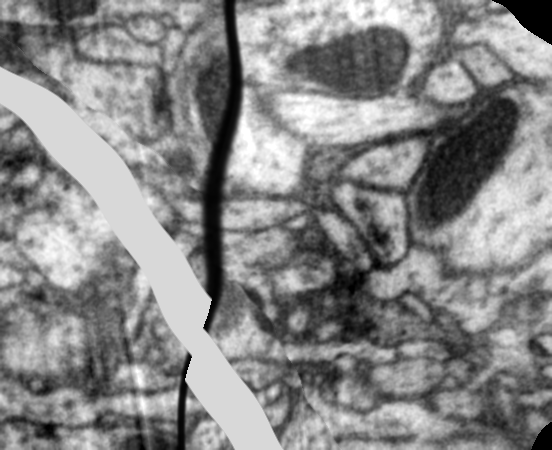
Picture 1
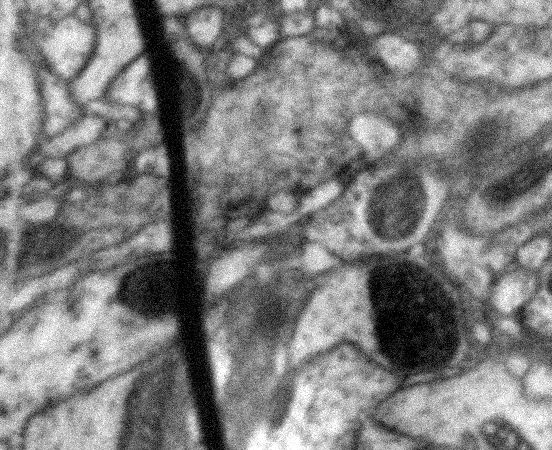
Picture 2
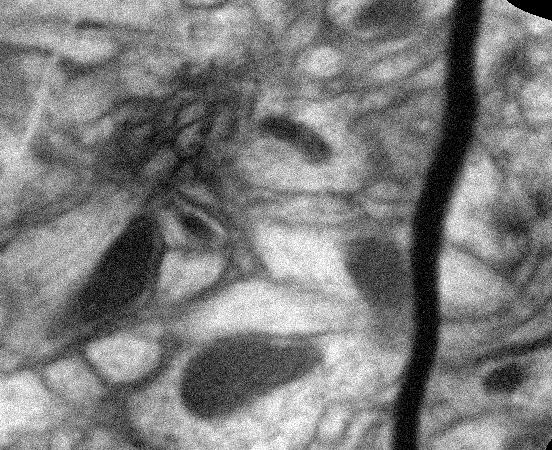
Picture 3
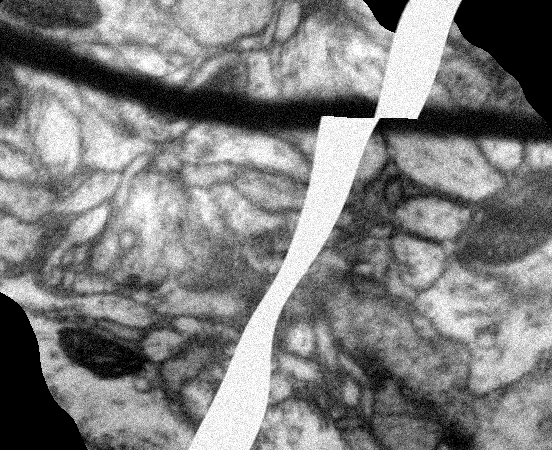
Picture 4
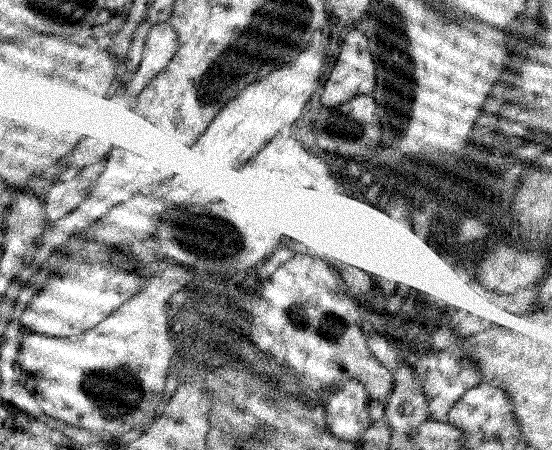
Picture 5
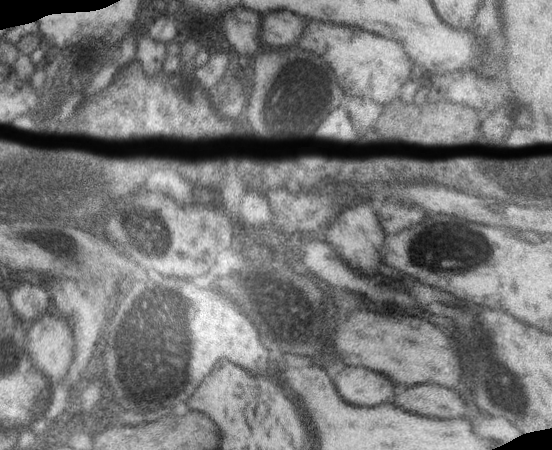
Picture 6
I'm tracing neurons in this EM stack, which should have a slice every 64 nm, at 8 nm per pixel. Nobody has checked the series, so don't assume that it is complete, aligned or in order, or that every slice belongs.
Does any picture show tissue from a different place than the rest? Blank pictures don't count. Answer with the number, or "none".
none

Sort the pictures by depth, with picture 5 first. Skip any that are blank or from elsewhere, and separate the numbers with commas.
5, 3, 1, 4, 2, 6

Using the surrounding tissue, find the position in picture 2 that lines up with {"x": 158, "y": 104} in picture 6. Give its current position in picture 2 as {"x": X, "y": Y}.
{"x": 304, "y": 55}

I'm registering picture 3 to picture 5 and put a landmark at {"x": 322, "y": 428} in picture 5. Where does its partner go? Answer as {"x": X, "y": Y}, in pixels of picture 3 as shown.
{"x": 344, "y": 65}

